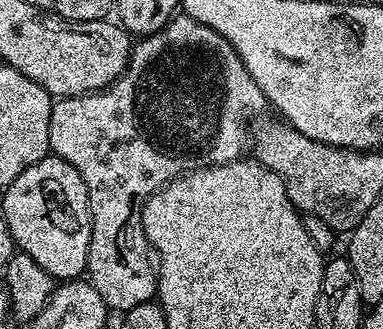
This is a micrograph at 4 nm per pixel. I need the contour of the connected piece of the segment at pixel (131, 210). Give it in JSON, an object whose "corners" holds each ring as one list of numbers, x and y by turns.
{"corners":[[183,16,173,17,158,32,143,35,133,45,127,70,106,89,53,101,48,148,55,157,78,168,78,176,86,184,92,217,86,278,98,288,98,296,109,308,127,312,157,297,158,270,142,228,144,201,187,171,237,161,243,155,244,141,250,138,248,118,263,110,264,93,246,72,232,45,214,28]]}

